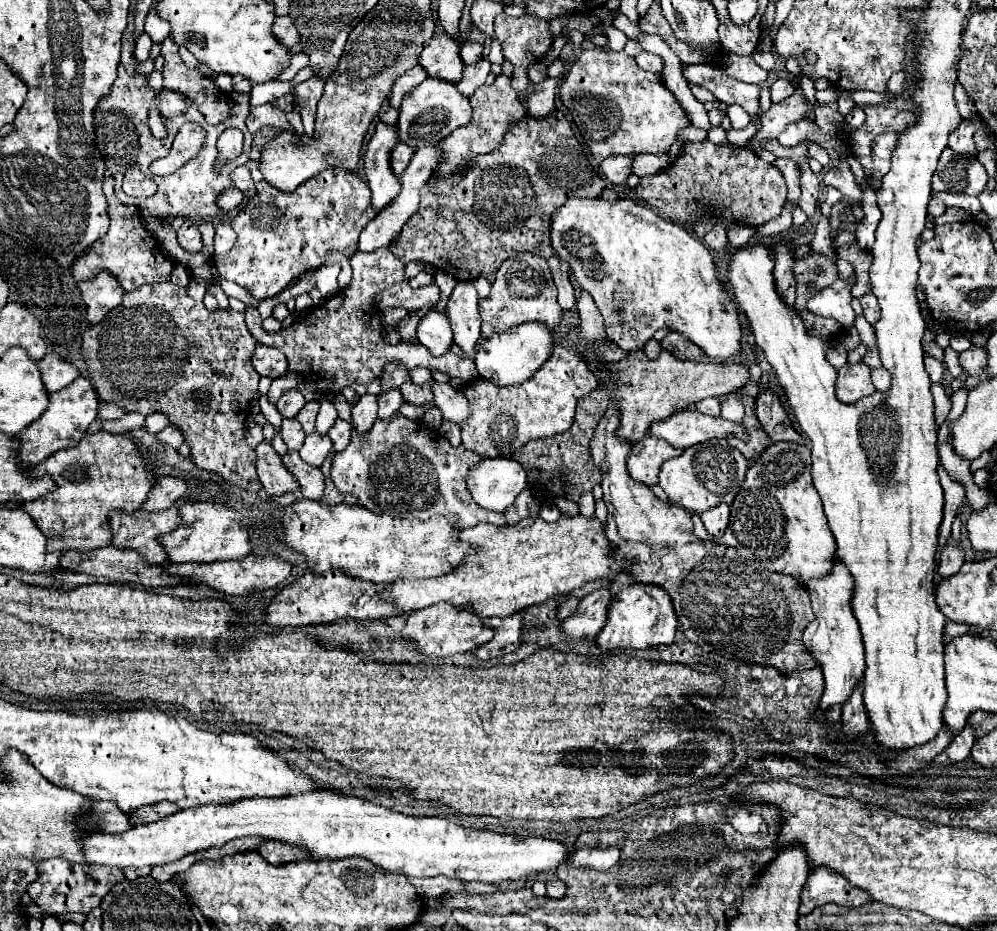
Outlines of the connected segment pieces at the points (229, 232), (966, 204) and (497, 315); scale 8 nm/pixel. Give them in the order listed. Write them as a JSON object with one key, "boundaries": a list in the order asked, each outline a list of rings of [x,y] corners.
{"boundaries":[[[[225,222],[215,224],[215,254],[229,252],[233,244],[235,244],[235,230]]],[[[933,194],[941,200],[947,202],[947,206],[959,206],[963,210],[967,210],[971,216],[977,216],[979,214],[979,202],[975,198],[969,198],[969,196],[963,196],[963,198],[955,198],[955,196],[949,196],[949,194]]],[[[517,254],[507,258],[497,270],[491,294],[485,300],[479,300],[481,312],[481,334],[491,338],[493,334],[505,332],[523,322],[543,322],[551,330],[557,330],[563,310],[557,304],[557,288],[551,278],[547,260],[537,254]]]]}

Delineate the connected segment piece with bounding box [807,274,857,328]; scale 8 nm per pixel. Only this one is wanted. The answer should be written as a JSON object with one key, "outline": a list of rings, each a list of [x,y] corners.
{"outline":[[[855,274],[849,280],[837,278],[831,286],[823,288],[819,294],[815,294],[807,302],[809,312],[815,312],[817,316],[835,318],[845,328],[851,328],[853,320],[855,320],[855,312],[851,308],[851,298],[853,298],[851,296],[851,286],[855,286],[855,282],[857,282]]]}

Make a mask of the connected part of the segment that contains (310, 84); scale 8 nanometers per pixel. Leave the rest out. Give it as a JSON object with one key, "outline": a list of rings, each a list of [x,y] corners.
{"outline":[[[317,76],[297,84],[297,104],[295,108],[301,112],[301,118],[303,118],[303,126],[305,126],[305,134],[315,134],[315,110],[317,110],[317,102],[321,98],[321,92],[323,92],[323,80],[319,80]]]}

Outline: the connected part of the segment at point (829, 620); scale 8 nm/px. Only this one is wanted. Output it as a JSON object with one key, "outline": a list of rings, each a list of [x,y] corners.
{"outline":[[[835,560],[835,566],[829,576],[811,580],[807,584],[807,592],[811,596],[811,606],[815,612],[815,626],[807,626],[803,632],[803,644],[807,652],[815,656],[823,670],[825,690],[819,702],[821,710],[829,710],[831,706],[845,704],[851,696],[851,690],[863,678],[865,672],[865,654],[863,654],[863,640],[853,616],[851,606],[851,592],[853,592],[853,578],[849,576],[847,568]]]}

